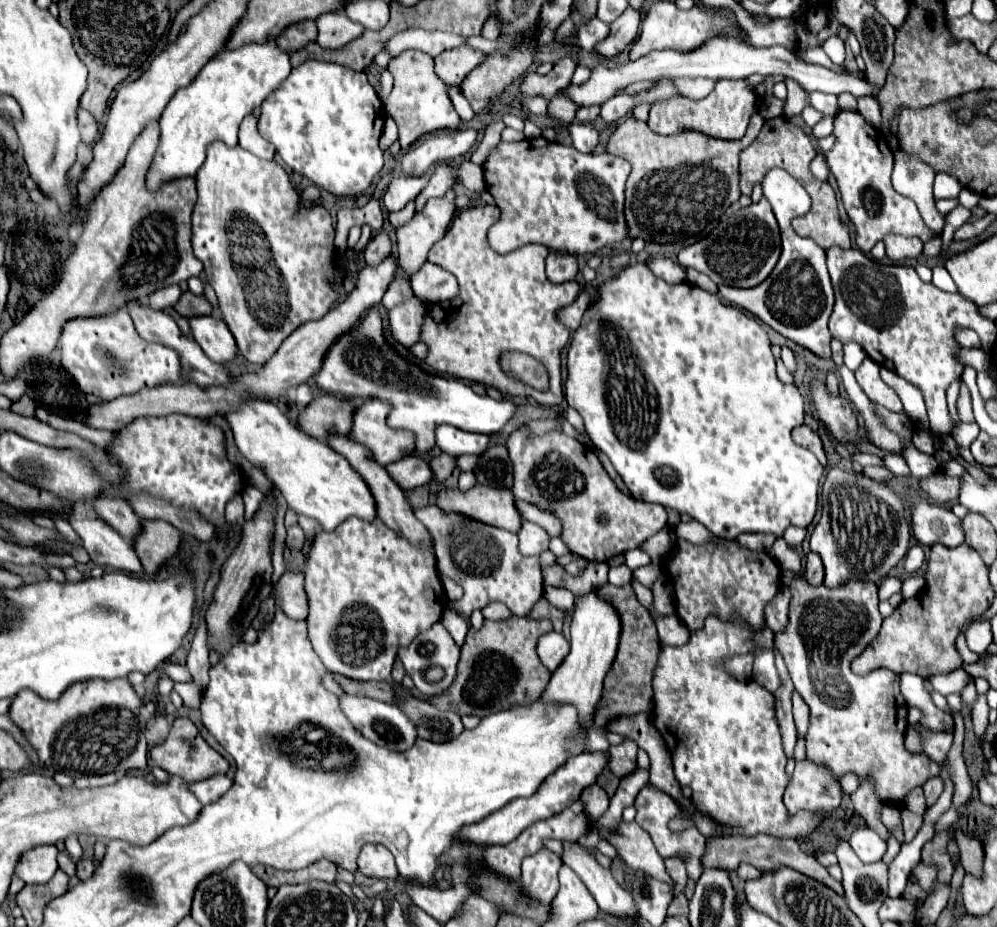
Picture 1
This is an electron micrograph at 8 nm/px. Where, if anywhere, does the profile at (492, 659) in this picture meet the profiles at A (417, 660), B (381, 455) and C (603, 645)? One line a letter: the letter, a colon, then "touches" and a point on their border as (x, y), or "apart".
A: touches (454, 678)
B: apart
C: touches (545, 687)

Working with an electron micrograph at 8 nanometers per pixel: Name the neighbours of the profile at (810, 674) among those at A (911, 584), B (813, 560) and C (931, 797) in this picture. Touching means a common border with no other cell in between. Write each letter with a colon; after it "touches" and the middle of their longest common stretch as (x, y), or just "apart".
A: apart
B: touches (809, 583)
C: touches (929, 779)

